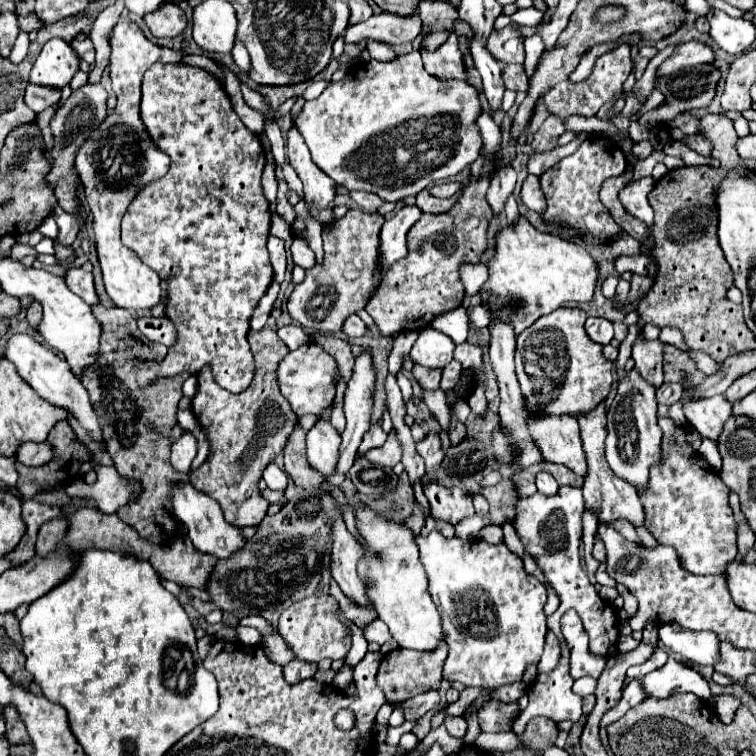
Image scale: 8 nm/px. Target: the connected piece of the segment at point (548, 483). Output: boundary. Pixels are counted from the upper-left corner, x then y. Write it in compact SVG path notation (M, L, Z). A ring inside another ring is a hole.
M541 472L541 474L537 474L537 490L545 496L555 496L559 490L559 484L551 474Z

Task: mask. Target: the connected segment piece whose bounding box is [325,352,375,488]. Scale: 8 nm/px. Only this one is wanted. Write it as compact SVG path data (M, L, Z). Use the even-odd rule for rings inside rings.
M365 352L365 354L361 354L361 356L355 360L353 376L351 376L351 380L349 380L349 384L347 384L345 406L343 406L345 418L347 418L347 428L345 428L345 432L341 434L343 442L341 442L341 446L339 446L339 460L337 460L337 466L335 466L333 474L329 474L329 476L325 478L325 482L327 482L329 486L339 488L339 486L343 484L343 480L345 480L345 474L349 472L349 468L353 466L353 462L355 462L355 458L357 458L357 448L359 448L359 444L361 444L361 440L363 440L363 434L367 432L369 420L371 420L373 382L375 382L375 370L373 370L373 364L371 364L371 354Z

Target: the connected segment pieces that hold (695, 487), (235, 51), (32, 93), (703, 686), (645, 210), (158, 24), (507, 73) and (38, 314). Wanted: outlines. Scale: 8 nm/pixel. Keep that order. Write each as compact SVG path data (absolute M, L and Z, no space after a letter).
M659 418L663 430L663 466L655 466L649 474L649 486L641 494L645 508L645 526L659 544L669 544L677 550L683 566L693 574L721 574L725 564L737 556L737 522L729 506L729 488L721 482L719 474L709 468L705 458L697 454L685 440L685 428L677 426L671 418Z
M236 41L232 49L232 57L236 65L244 72L248 72L251 67L250 56L244 44Z
M29 82L27 90L25 90L25 104L33 110L33 112L43 112L45 108L53 106L55 102L61 100L61 90L55 88L47 88L47 86L39 86Z
M669 658L663 668L643 676L641 686L647 698L657 698L657 700L669 698L671 694L677 692L693 692L701 700L709 700L711 696L707 680L699 672L687 668L685 664L673 658Z
M647 176L647 178L639 178L635 182L629 182L623 190L621 190L621 202L623 202L623 208L639 218L647 228L653 226L653 208L649 206L647 202L647 196L649 192L653 190L655 186L655 178Z
M163 2L155 12L143 16L147 28L157 38L173 38L179 36L187 24L183 10L175 2Z
M507 64L501 72L501 78L503 78L503 84L509 88L509 90L515 90L515 92L527 92L527 76L523 72L523 66L521 64Z
M33 302L31 306L29 306L29 310L27 310L27 320L29 320L29 324L31 324L31 328L39 328L39 324L41 324L41 318L43 318L43 312L41 312L41 304L39 302Z

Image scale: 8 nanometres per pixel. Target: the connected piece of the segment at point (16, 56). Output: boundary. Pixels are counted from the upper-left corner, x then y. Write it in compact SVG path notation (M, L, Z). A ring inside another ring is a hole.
M21 32L17 36L17 40L15 40L15 50L11 50L9 60L11 62L21 62L27 56L27 46L29 46L29 34L27 32Z

